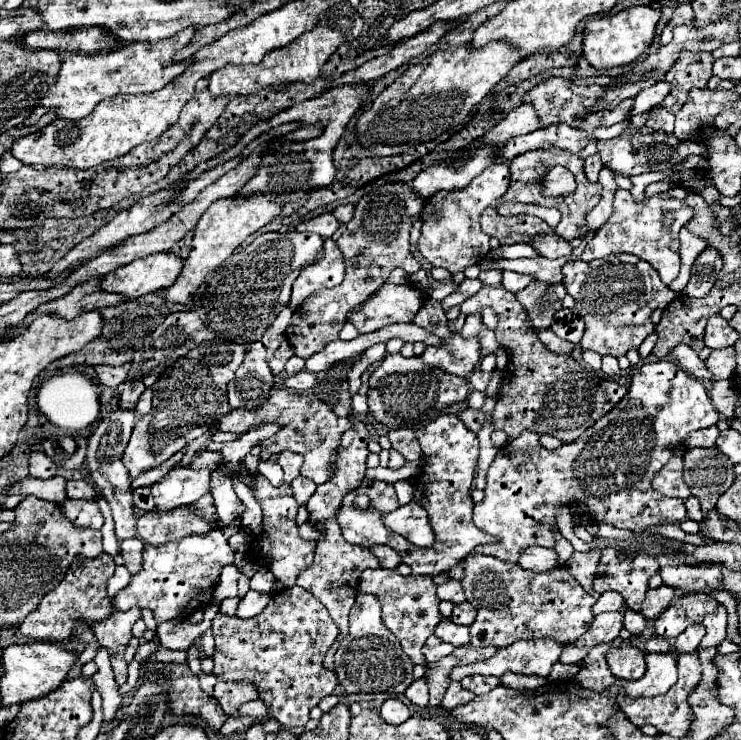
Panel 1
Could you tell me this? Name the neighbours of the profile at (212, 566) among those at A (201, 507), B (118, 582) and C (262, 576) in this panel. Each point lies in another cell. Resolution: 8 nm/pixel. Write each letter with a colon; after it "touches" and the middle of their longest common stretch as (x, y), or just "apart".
A: touches (181, 538)
B: touches (122, 589)
C: apart

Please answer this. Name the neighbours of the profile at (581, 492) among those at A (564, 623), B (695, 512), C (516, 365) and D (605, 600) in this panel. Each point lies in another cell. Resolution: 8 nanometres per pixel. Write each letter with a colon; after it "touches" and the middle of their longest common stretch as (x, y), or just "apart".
A: touches (494, 556)
B: touches (685, 509)
C: touches (598, 419)
D: apart

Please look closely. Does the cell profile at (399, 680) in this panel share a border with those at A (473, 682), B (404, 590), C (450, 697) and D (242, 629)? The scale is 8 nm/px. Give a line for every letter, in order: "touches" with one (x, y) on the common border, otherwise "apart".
A: apart
B: touches (386, 625)
C: apart
D: touches (337, 678)

